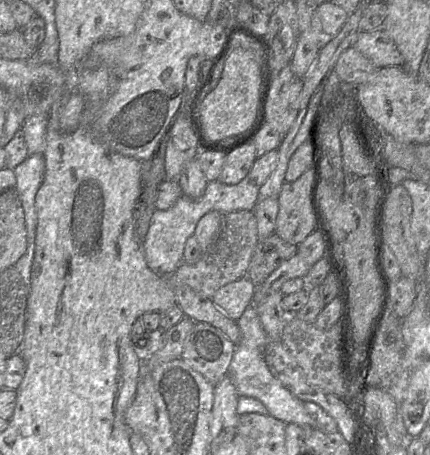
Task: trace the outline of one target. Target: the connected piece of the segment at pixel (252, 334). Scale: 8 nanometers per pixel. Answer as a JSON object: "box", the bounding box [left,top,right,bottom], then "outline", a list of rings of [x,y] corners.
{"box":[227,304,317,429],"outline":[[[250,304],[236,322],[241,331],[241,340],[235,345],[227,375],[238,395],[259,400],[266,407],[269,415],[286,424],[294,423],[306,429],[317,428],[317,423],[305,409],[304,402],[294,396],[270,373],[264,360],[264,348],[270,339],[261,325],[255,306]]]}

